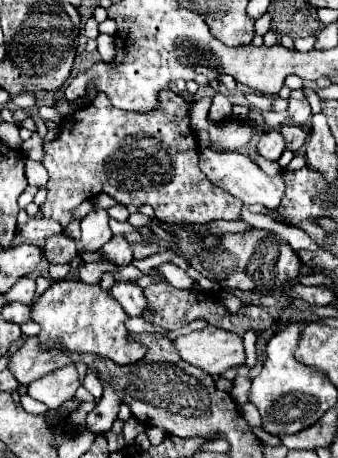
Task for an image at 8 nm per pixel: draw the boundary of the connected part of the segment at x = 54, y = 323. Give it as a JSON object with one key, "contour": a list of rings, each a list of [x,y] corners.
{"contour":[[[60,280],[54,282],[32,308],[32,318],[42,326],[38,334],[40,342],[46,346],[62,346],[70,352],[92,352],[102,358],[110,358],[116,364],[134,364],[144,358],[146,346],[128,340],[130,332],[124,322],[128,314],[124,308],[110,296],[110,290],[102,290],[98,284],[84,284],[80,280]]]}

